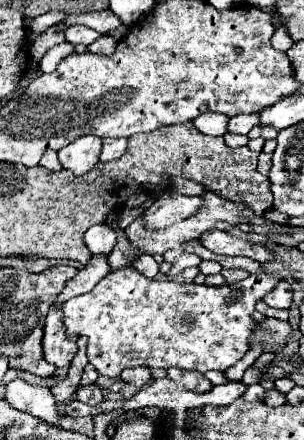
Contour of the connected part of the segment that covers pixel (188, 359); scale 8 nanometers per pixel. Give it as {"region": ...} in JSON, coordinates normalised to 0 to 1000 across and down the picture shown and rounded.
{"region":[[[408,607],[349,625],[303,661],[224,680],[204,707],[217,752],[230,761],[289,766],[289,820],[342,857],[395,857],[401,839],[447,830],[533,839],[592,834],[664,848],[684,839],[743,843],[816,798],[816,766],[829,757],[829,707],[842,684],[855,684],[914,643],[921,630],[908,620],[842,620],[789,643],[730,652],[651,648],[638,639],[513,639],[513,634],[493,639],[441,607]]]}

